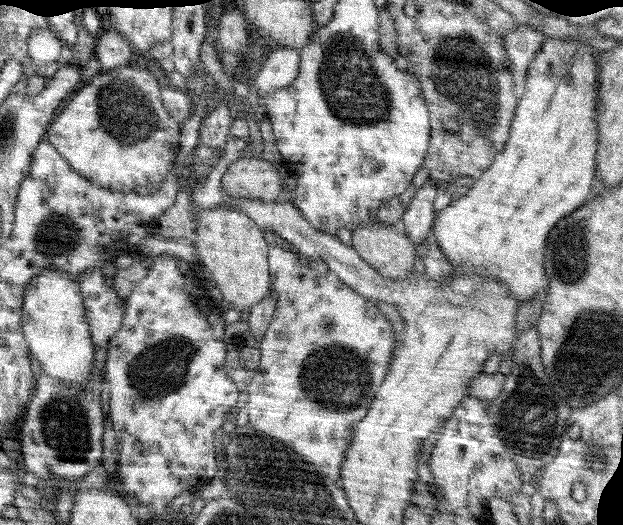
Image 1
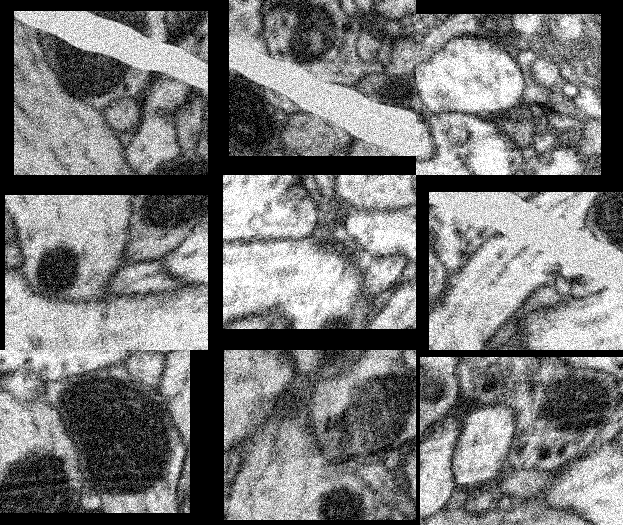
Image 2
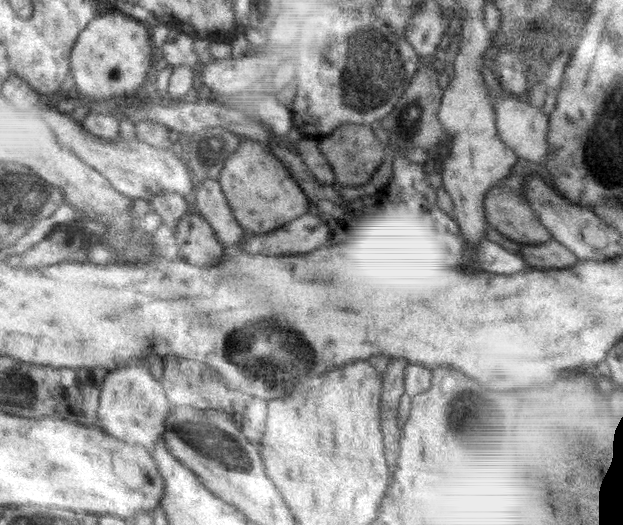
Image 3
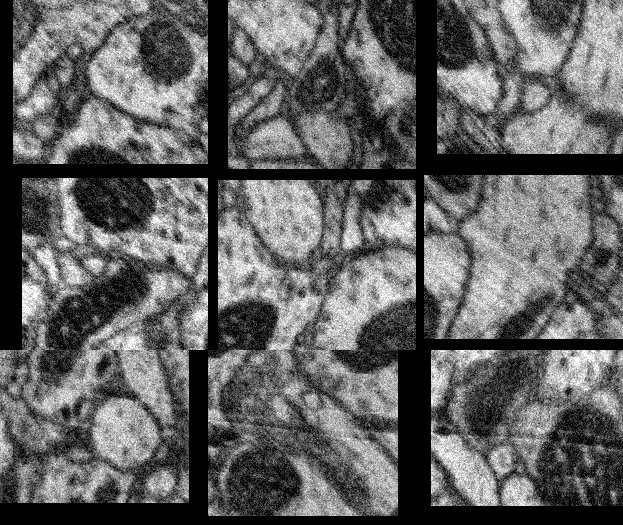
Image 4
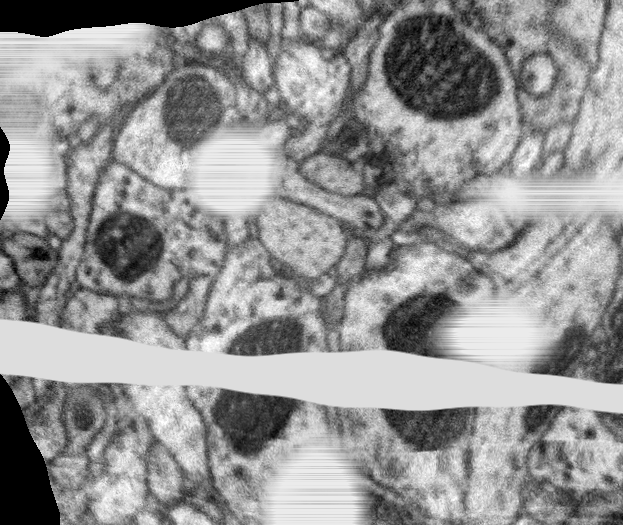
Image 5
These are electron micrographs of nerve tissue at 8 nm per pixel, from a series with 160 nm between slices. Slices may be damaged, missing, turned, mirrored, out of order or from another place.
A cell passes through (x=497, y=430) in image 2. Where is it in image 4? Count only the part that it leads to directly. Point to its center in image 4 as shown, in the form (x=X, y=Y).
(x=121, y=430)

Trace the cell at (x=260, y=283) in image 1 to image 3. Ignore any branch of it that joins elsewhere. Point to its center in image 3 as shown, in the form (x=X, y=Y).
(x=264, y=197)

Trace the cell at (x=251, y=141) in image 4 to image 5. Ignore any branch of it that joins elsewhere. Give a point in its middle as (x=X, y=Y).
(x=361, y=211)

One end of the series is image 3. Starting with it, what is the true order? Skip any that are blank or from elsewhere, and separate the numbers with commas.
3, 2, 4, 5, 1

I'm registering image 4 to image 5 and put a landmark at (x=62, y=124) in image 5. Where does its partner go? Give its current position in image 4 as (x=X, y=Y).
(x=32, y=48)

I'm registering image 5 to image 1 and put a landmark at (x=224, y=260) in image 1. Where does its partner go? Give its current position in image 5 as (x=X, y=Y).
(x=292, y=246)

